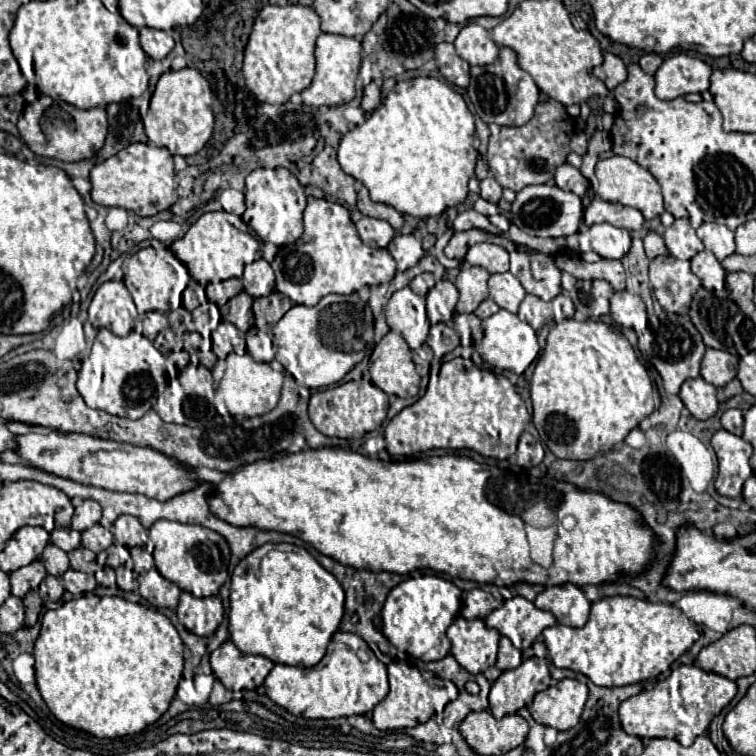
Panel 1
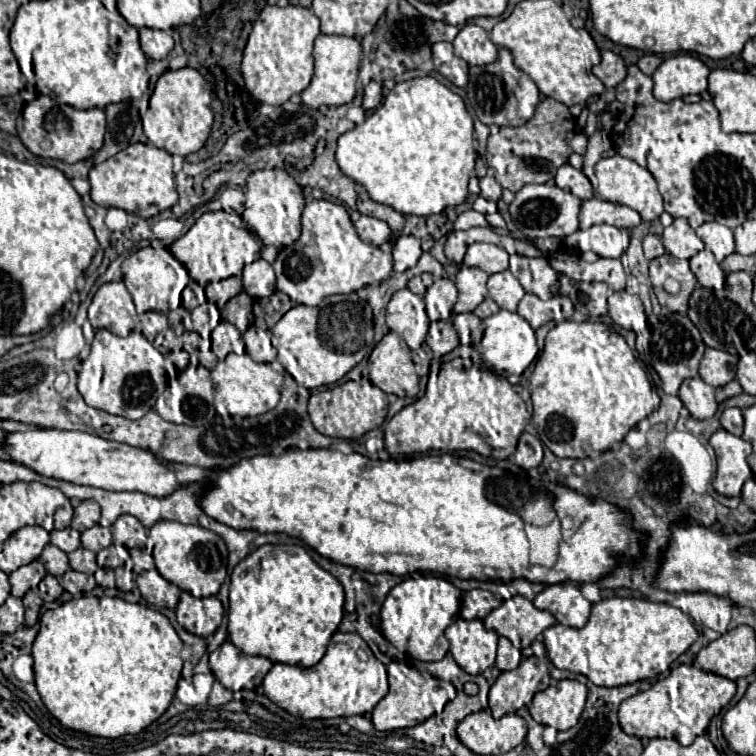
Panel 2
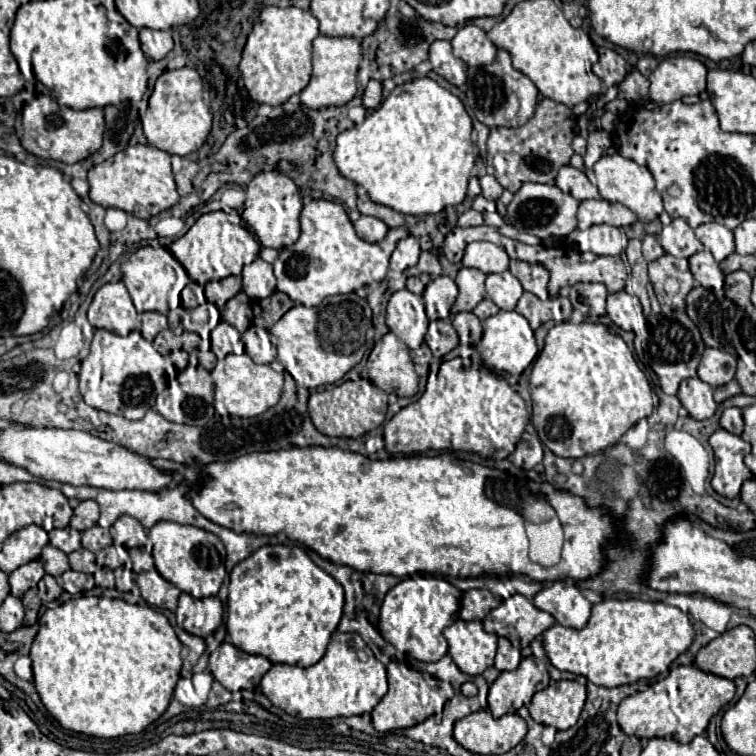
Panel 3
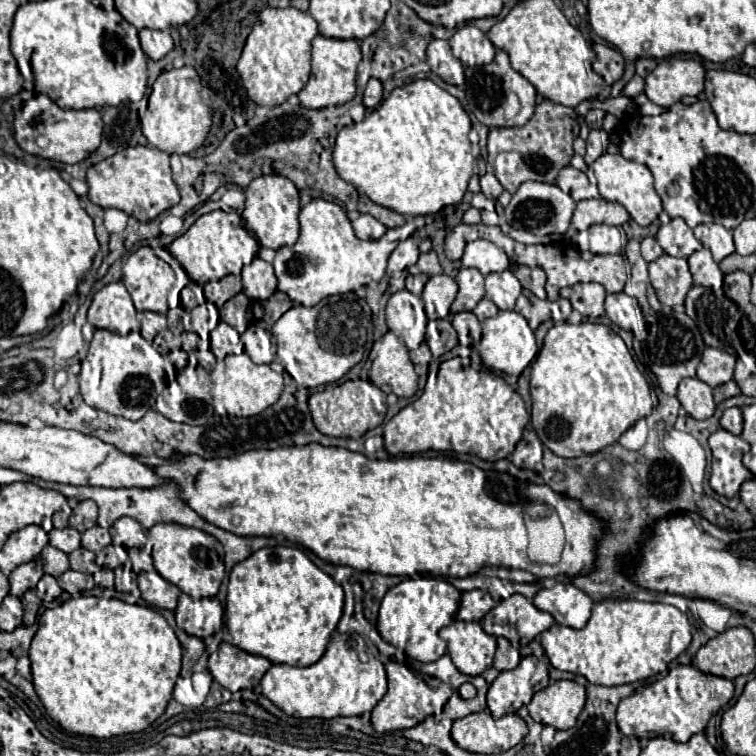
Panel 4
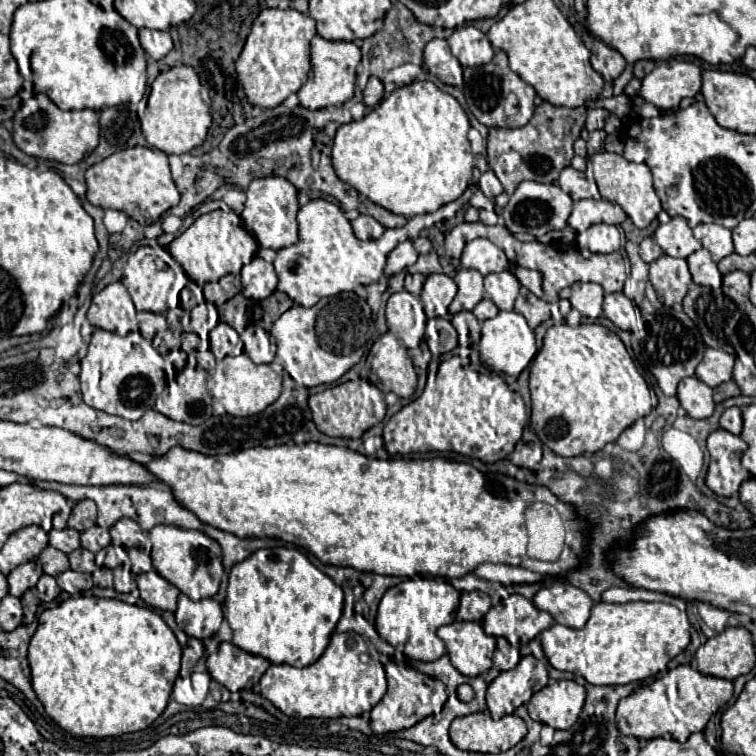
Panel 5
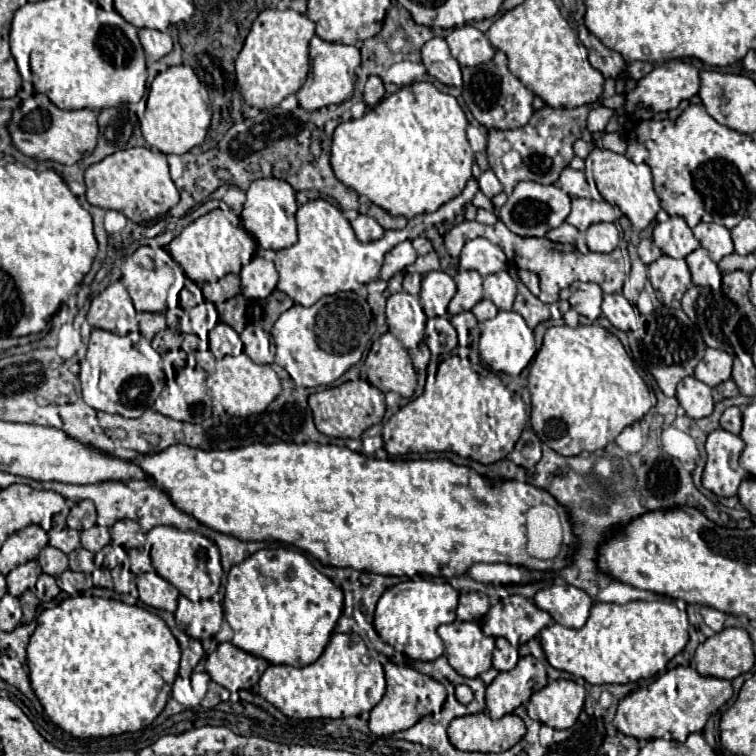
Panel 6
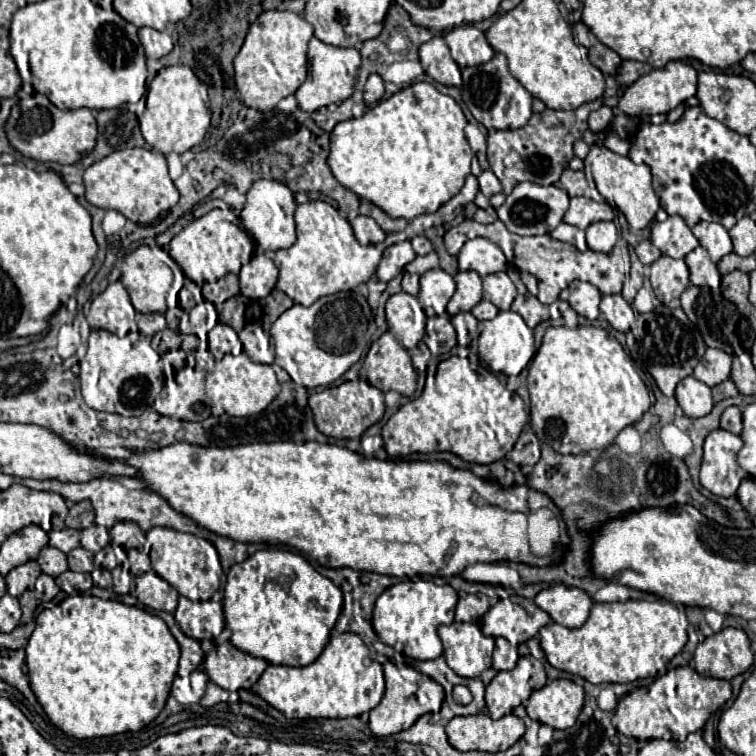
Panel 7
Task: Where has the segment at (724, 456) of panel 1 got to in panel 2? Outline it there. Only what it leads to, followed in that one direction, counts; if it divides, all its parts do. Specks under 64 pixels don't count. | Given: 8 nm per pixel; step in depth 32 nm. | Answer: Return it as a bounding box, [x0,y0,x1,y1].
[710,428,752,496]

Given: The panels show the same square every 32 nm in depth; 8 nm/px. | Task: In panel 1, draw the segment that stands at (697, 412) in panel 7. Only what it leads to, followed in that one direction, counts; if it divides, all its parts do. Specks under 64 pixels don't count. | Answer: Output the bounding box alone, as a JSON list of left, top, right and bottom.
[680,378,718,420]

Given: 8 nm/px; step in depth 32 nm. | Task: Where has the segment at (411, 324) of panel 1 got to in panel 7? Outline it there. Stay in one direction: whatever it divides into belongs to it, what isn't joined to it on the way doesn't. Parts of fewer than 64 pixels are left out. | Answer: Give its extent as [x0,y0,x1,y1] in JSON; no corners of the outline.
[386,292,426,348]

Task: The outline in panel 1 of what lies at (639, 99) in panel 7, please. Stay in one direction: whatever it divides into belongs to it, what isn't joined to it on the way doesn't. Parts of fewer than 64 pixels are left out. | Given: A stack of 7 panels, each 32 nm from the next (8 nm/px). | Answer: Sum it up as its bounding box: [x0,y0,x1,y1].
[656,54,712,100]

